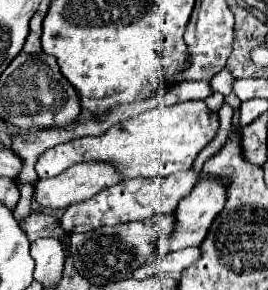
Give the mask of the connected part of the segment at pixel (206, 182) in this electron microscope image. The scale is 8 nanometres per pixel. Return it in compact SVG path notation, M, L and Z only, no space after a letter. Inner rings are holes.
M206 177L198 181L196 189L180 201L176 209L178 229L174 229L170 245L158 249L158 255L182 249L184 245L200 245L204 241L214 217L226 205L226 185L228 181L222 177Z

